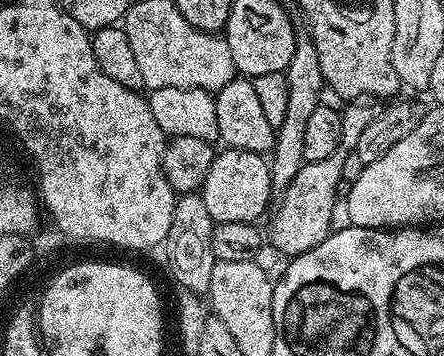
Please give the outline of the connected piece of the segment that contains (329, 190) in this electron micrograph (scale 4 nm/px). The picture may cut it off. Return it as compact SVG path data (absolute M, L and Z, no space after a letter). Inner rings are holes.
M353 100L349 107L341 110L341 123L343 132L339 140L339 148L327 156L327 160L318 162L306 162L295 172L295 180L287 184L287 188L280 191L281 203L272 211L273 219L269 222L269 234L267 230L267 242L274 246L281 254L296 256L315 248L334 229L333 209L338 209L339 194L337 198L337 185L341 182L341 173L345 170L345 161L351 158L356 151L359 136L366 130L367 124L375 120L379 106L373 100Z

